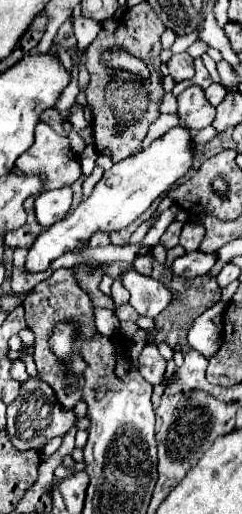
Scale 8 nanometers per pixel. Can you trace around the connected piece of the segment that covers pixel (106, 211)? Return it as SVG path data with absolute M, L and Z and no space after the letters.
M178 125L166 131L162 137L154 139L146 149L138 151L136 155L130 155L118 163L110 171L102 175L102 179L94 185L94 191L88 199L84 199L68 217L48 227L30 247L26 257L26 269L46 271L50 263L66 253L68 249L74 249L80 245L82 239L90 239L94 231L118 231L128 227L136 217L140 217L156 197L160 197L164 191L170 189L180 177L184 177L194 163L196 147L192 141L192 135L188 127Z

